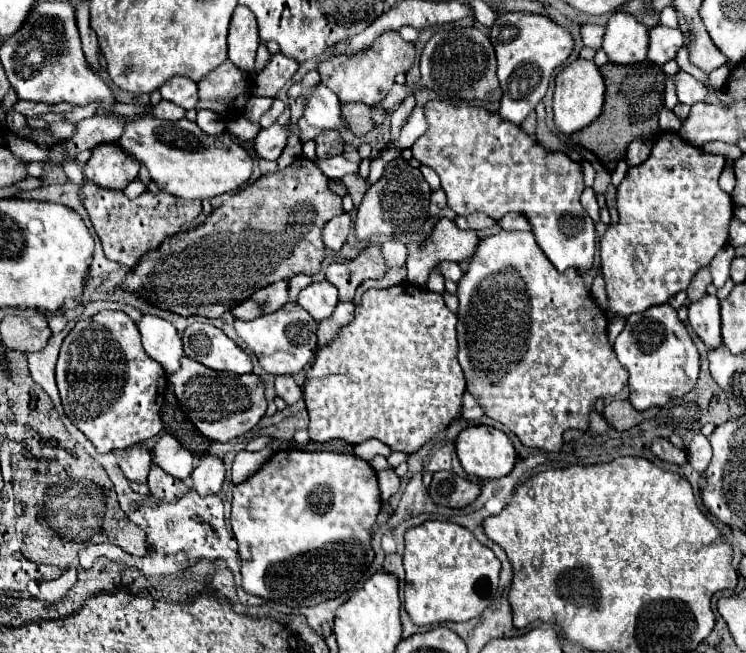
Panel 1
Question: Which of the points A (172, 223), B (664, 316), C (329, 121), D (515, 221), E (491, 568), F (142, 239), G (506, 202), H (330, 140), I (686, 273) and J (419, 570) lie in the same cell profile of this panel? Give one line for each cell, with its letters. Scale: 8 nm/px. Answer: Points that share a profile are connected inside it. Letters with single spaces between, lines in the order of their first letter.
A F
B
C
D
E J
G
H
I

